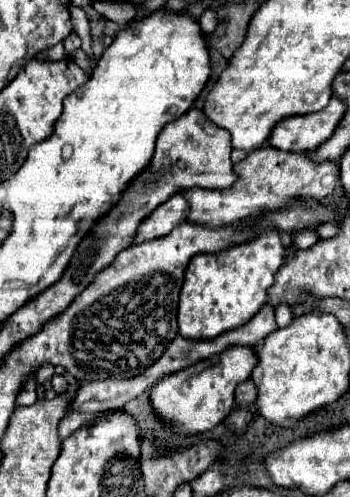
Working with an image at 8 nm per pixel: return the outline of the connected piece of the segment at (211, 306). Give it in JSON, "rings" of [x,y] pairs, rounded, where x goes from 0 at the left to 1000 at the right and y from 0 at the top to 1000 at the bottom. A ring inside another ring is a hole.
{"rings":[[[751,465],[746,477],[626,509],[557,513],[529,545],[511,598],[511,674],[534,682],[603,682],[626,670],[700,654],[757,610],[791,541],[809,533],[809,485],[791,465]]]}

